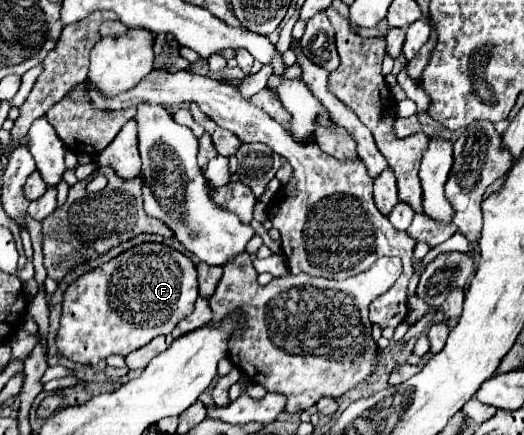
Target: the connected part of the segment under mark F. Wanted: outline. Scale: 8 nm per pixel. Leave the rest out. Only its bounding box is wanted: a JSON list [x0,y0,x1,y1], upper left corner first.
[58,243,198,365]

